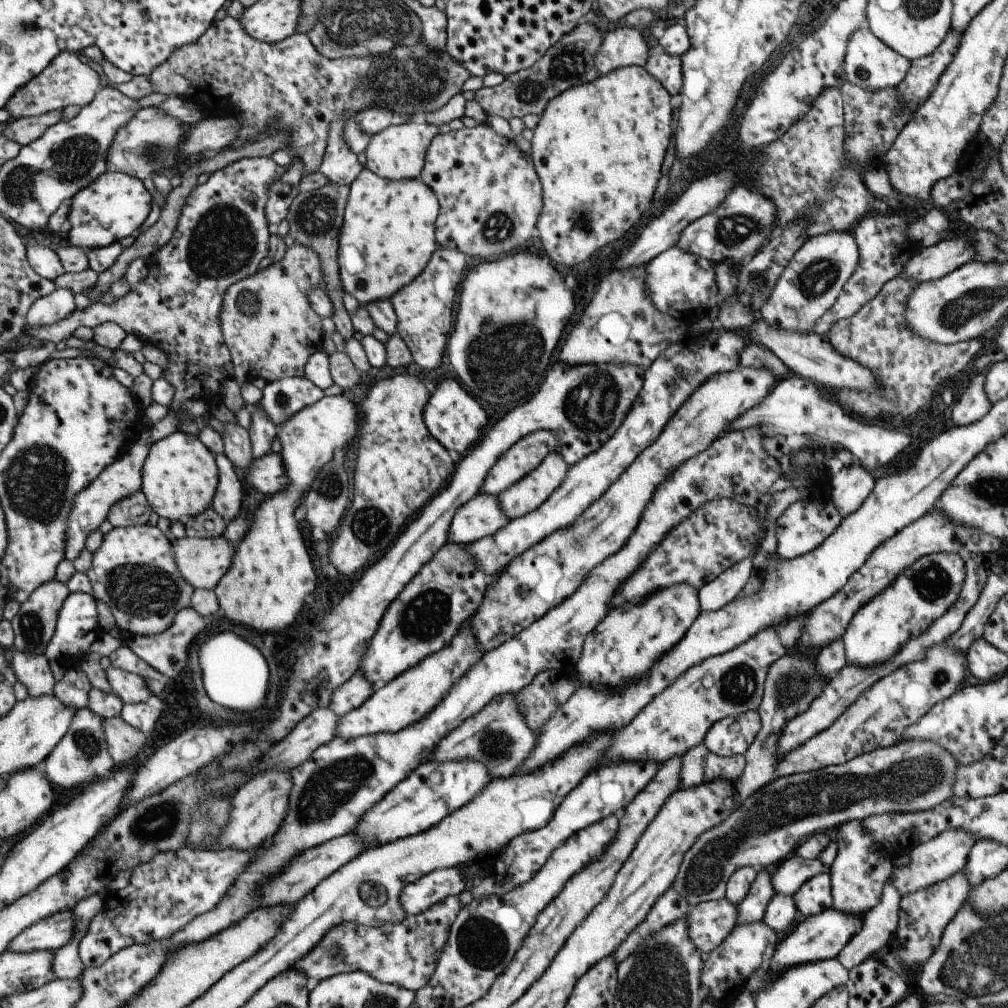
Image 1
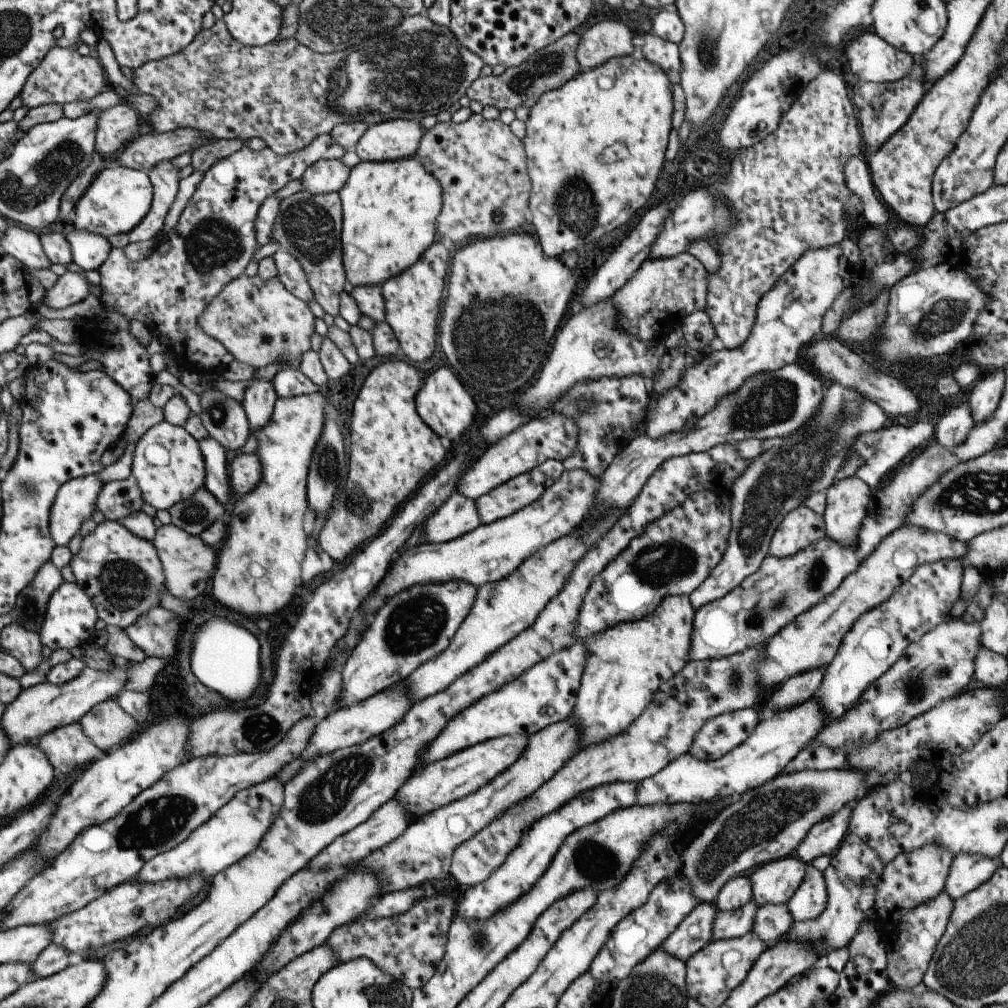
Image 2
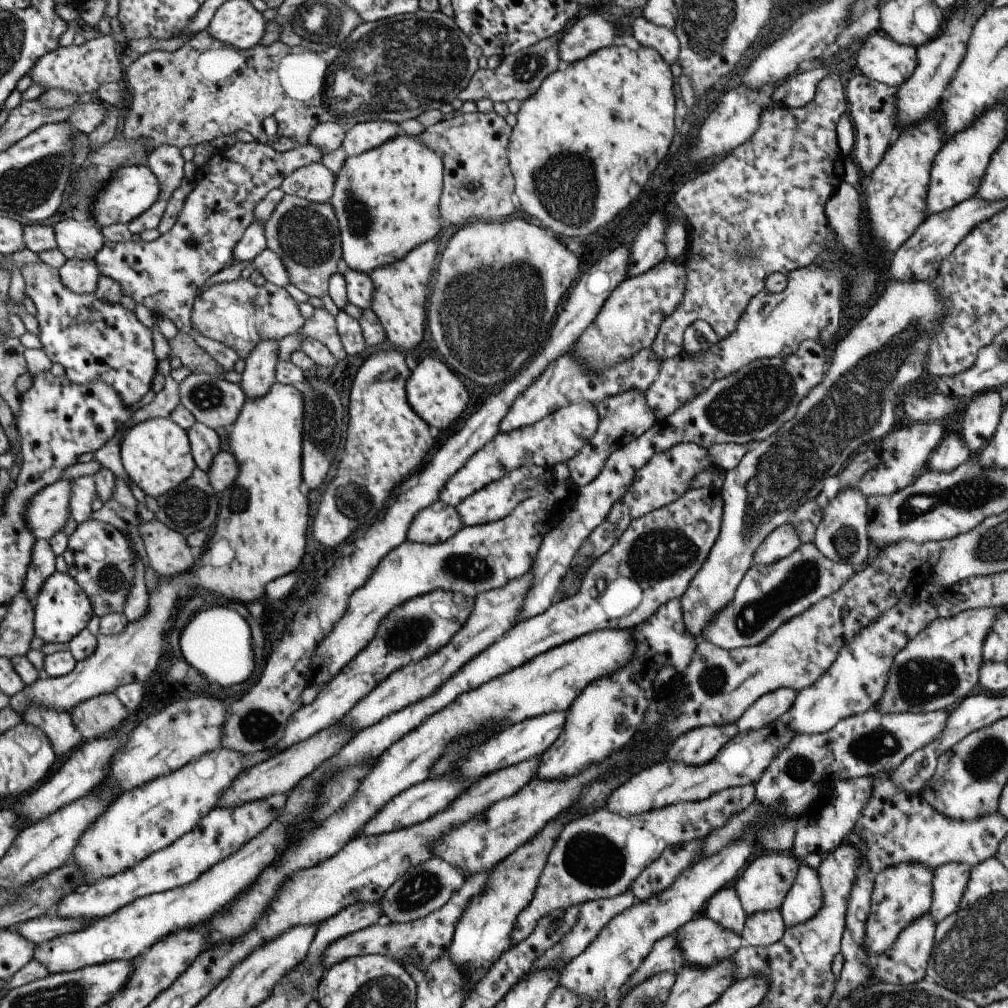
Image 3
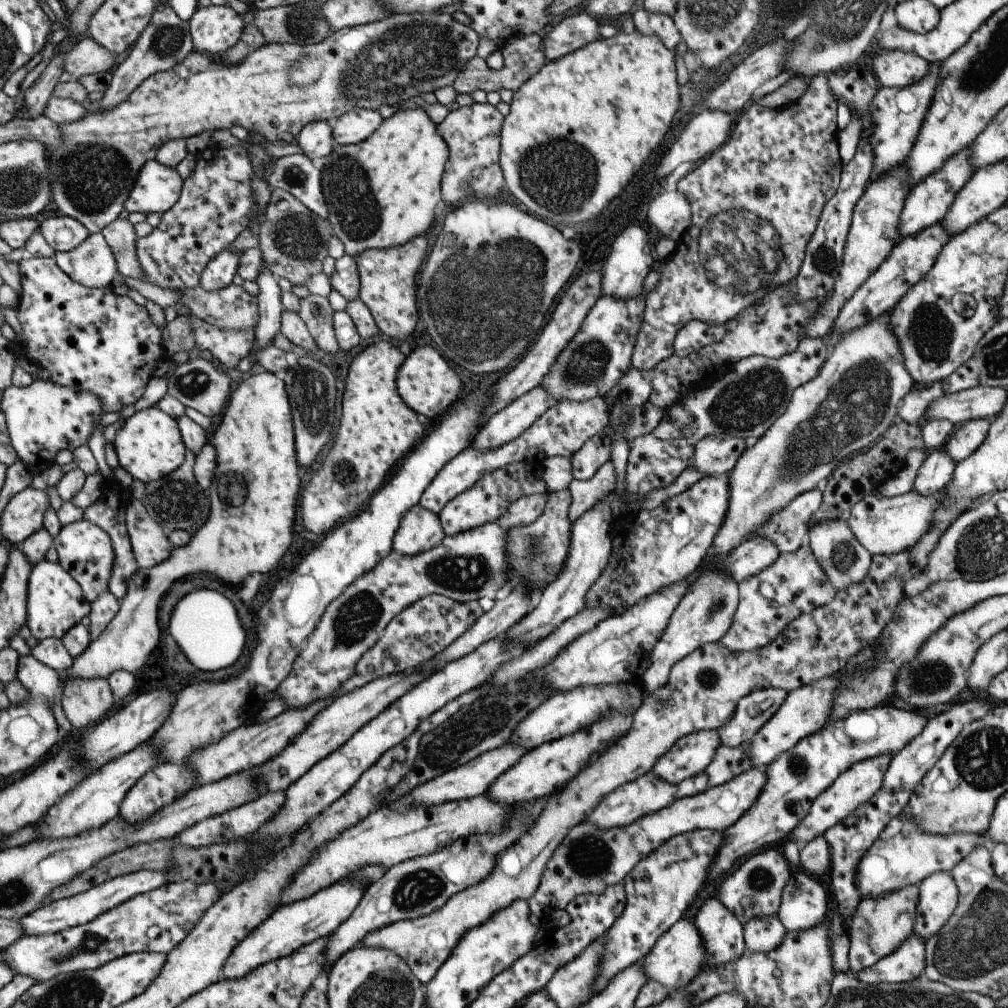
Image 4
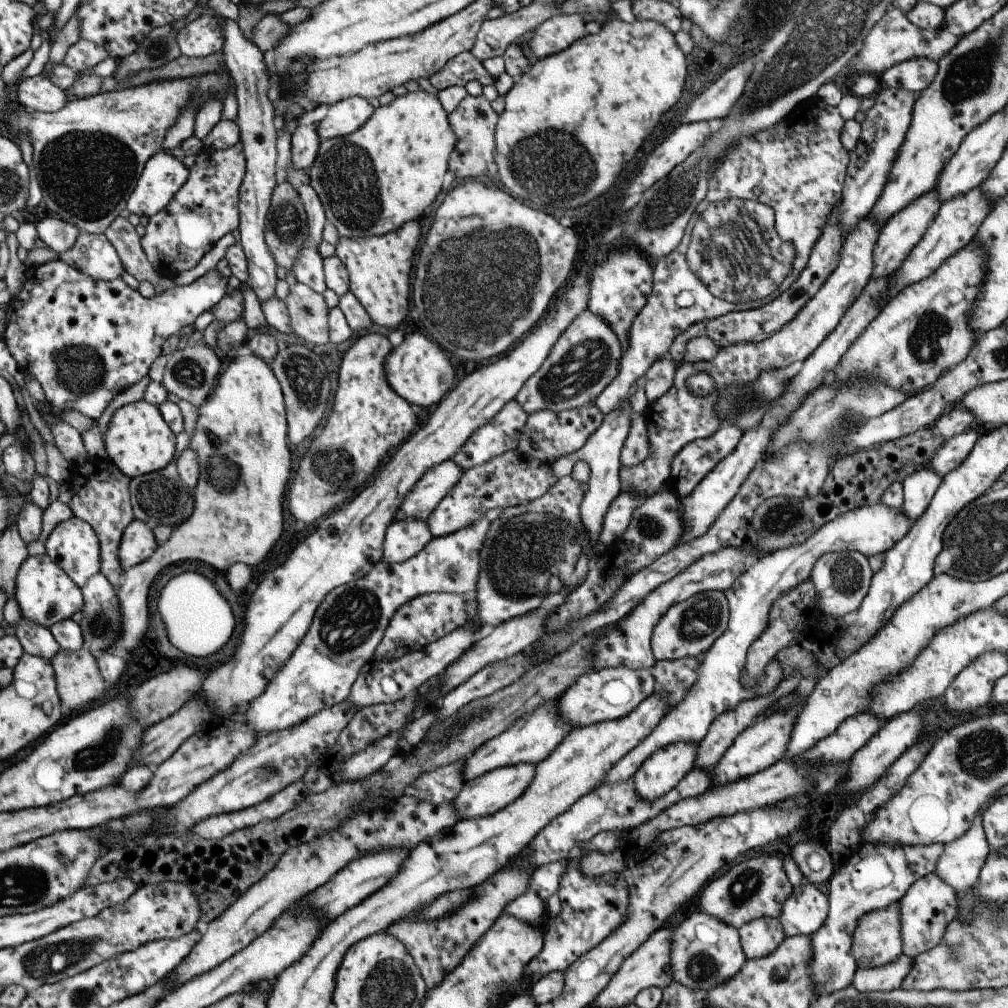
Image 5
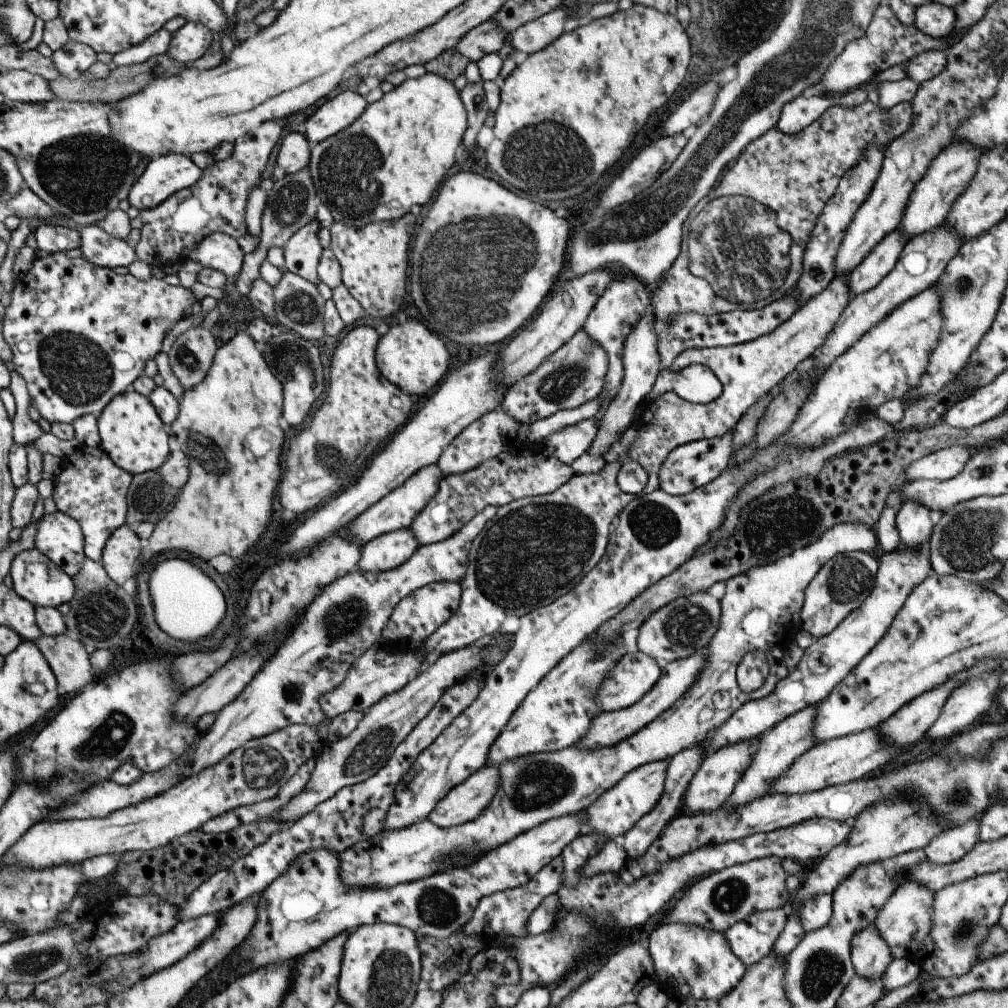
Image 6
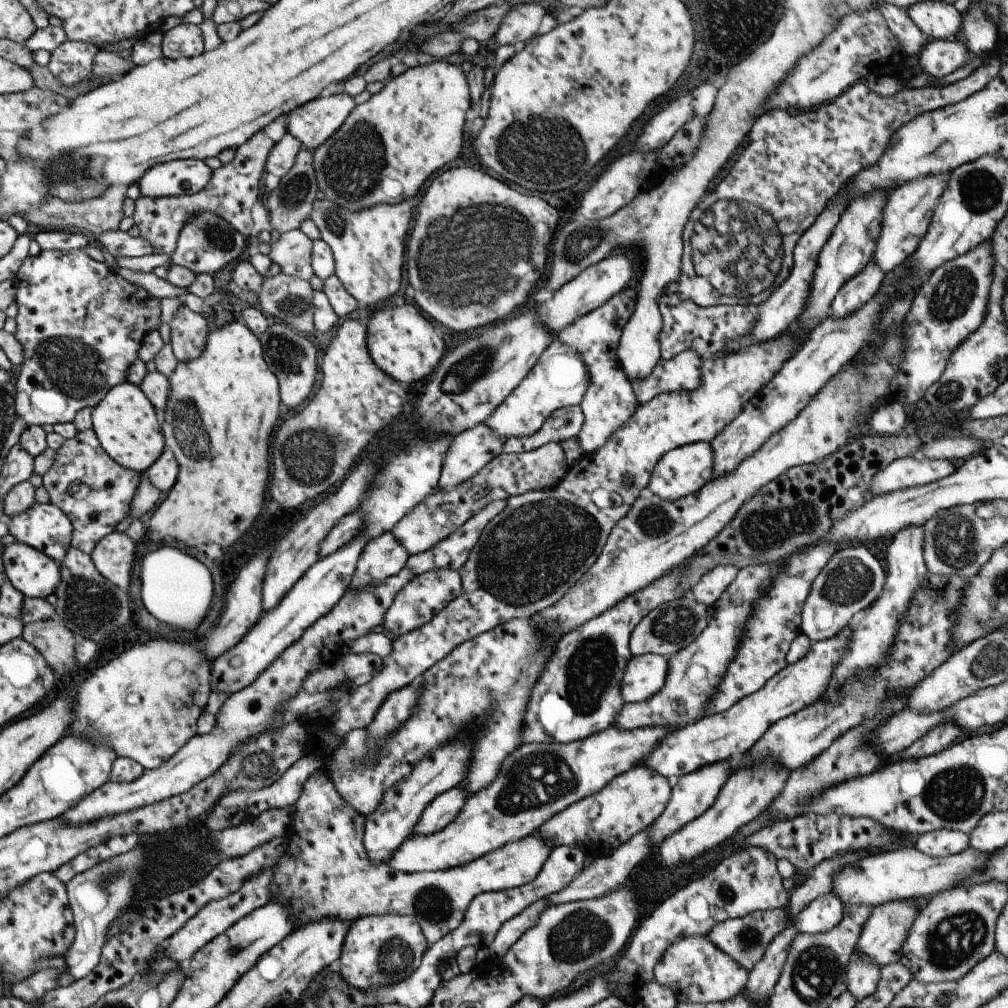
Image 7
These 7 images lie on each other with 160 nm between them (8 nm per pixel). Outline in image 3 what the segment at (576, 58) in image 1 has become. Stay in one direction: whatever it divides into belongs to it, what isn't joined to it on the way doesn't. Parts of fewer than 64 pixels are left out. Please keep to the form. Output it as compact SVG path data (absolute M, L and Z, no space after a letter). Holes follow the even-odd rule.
M559 36L549 37L532 44L527 49L504 56L495 69L477 69L457 98L463 103L465 101L475 103L481 99L489 99L493 103L505 103L507 100L523 102L537 90L547 76L562 66L558 57L558 42Z

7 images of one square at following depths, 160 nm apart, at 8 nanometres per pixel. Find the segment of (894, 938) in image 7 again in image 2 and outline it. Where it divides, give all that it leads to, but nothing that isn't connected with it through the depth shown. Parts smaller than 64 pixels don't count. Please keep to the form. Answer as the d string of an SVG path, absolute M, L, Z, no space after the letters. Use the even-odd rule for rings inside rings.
M957 854L951 860L942 891L954 901L991 878L999 862L977 854Z

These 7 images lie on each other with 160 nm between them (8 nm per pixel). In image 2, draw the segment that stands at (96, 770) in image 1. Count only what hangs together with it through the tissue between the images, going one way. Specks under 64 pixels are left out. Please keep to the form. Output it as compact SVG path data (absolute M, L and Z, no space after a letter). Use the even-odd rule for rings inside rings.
M78 722L45 732L35 740L35 744L45 754L53 771L56 774L61 772L63 776L67 776L73 768L76 773L105 756L105 753L85 738Z

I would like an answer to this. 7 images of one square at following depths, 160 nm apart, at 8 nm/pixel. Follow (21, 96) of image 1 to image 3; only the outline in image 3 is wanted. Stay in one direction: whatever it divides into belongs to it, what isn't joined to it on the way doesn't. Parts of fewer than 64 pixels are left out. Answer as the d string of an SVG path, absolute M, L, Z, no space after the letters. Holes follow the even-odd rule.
M103 35L96 39L85 41L80 46L69 45L57 47L49 53L40 56L28 72L31 84L39 84L43 88L59 88L72 95L97 92L102 84L121 80L119 67L120 41L113 35Z

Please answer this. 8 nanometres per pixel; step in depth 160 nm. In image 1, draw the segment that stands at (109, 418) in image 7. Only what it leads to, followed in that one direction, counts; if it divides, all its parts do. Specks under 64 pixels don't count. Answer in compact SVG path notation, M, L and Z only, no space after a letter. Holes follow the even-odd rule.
M173 432L152 442L141 464L141 489L151 511L173 523L185 517L197 516L212 504L217 485L217 468L213 455L197 437L185 432Z

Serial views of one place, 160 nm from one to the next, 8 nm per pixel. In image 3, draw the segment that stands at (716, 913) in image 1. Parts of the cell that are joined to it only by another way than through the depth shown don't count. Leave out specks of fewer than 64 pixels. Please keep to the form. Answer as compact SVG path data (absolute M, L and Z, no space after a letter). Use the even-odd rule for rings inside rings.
M673 931L653 943L651 952L648 952L642 963L634 970L626 986L631 988L633 985L638 985L638 982L658 972L671 971L675 974L683 964L684 958L676 945L676 932Z

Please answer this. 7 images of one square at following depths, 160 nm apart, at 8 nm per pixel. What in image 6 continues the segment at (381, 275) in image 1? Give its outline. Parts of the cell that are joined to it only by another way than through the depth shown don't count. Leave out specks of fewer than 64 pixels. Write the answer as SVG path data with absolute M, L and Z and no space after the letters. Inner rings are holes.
M426 72L417 78L405 78L377 102L367 104L350 126L311 146L307 162L309 177L317 199L335 222L359 228L369 222L397 220L407 214L413 204L423 206L432 199L439 182L455 162L455 149L467 128L459 93L453 82L437 74Z

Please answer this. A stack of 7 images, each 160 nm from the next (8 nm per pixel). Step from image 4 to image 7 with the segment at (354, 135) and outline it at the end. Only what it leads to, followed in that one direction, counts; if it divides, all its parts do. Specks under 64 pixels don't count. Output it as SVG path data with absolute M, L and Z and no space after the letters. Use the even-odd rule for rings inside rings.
M345 93L313 98L305 106L291 110L285 132L304 149L315 151L333 135L355 106L353 98Z

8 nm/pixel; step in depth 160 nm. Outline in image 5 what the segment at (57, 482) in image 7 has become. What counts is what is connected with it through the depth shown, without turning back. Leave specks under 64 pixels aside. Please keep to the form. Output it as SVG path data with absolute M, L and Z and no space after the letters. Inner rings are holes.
M89 458L83 466L72 467L66 485L72 492L67 503L73 517L87 522L97 536L99 544L99 568L111 586L120 586L123 573L117 564L117 546L121 539L121 532L133 520L132 508L129 500L128 483L130 479L122 474L108 459Z

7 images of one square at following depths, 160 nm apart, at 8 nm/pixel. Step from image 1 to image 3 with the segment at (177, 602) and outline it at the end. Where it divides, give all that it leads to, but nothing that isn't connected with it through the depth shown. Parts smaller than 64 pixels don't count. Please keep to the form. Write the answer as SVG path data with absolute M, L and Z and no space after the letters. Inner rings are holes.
M89 519L79 523L67 538L67 546L61 554L67 564L66 573L87 595L94 616L122 614L134 576L133 554L124 534L110 524Z

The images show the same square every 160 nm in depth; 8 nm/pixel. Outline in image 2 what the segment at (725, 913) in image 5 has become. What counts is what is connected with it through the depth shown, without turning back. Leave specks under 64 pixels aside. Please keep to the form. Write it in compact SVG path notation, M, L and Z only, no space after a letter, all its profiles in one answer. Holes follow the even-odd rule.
M794 854L757 865L749 874L750 899L755 906L786 904L805 874L805 864Z

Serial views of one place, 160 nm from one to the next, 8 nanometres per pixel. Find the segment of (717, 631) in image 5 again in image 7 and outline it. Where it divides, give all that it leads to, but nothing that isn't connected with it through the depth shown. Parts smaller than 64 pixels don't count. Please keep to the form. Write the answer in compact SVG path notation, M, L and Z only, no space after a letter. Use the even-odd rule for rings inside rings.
M685 591L680 598L655 606L641 618L631 632L628 641L629 652L632 657L652 653L669 658L689 642L693 642L693 638L697 638L701 630L707 626L707 618L707 607L695 602L691 591Z

